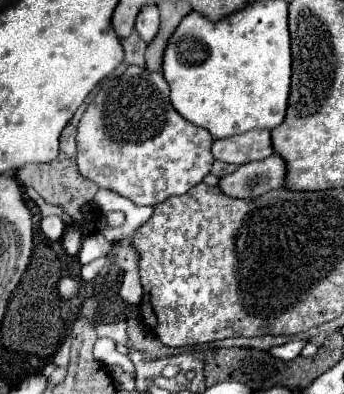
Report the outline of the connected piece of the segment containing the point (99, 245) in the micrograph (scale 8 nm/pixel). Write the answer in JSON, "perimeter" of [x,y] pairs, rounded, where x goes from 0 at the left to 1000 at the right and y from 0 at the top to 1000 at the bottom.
{"perimeter":[[[276,591],[276,596],[259,596],[241,607],[241,622],[235,622],[235,637],[230,637],[230,662],[241,673],[311,647],[323,637],[323,617],[294,596],[294,591]]]}

